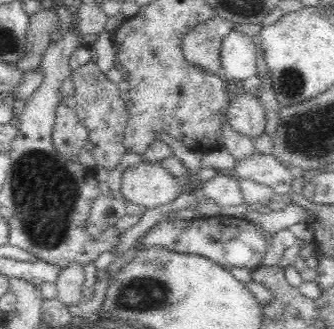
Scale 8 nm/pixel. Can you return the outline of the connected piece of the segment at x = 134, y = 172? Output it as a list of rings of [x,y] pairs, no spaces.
[[[144,161],[123,169],[120,193],[131,203],[146,209],[171,203],[181,194],[181,190],[181,184],[177,182],[176,177],[173,177],[160,163]]]

